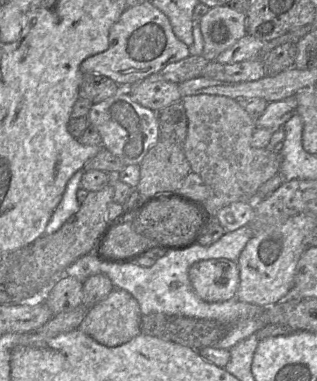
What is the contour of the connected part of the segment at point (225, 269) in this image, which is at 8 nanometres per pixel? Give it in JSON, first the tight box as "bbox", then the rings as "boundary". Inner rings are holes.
{"bbox":[189,259,239,302],"boundary":[[[208,259],[189,268],[189,279],[195,294],[206,302],[223,302],[236,297],[239,286],[237,262]]]}

